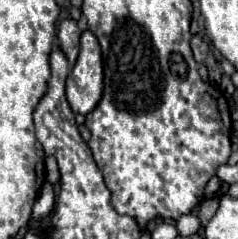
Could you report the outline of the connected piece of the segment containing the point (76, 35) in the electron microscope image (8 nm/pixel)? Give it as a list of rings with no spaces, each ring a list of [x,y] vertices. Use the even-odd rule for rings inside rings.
[[[63,20],[63,22],[59,24],[57,38],[59,38],[61,52],[67,56],[67,60],[69,60],[71,66],[73,66],[75,60],[77,60],[77,54],[79,54],[79,38],[81,38],[81,30],[77,28],[77,22],[73,22],[73,20]]]

